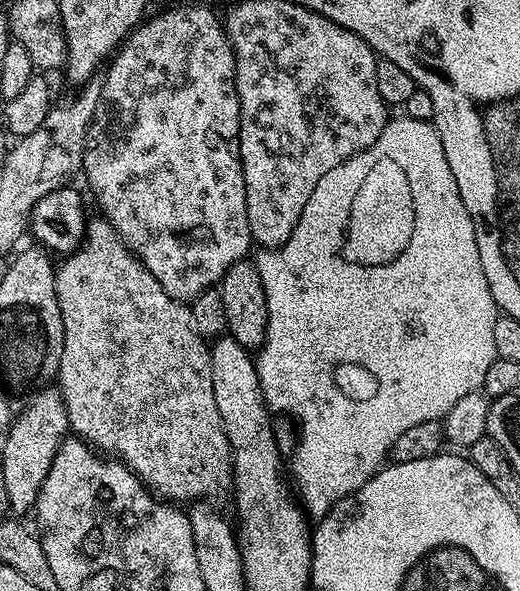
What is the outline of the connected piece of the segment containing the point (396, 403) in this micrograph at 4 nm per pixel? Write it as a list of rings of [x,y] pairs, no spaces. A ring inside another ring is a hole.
[[[399,114],[396,120],[395,117],[388,119],[385,130],[381,130],[381,138],[377,138],[377,142],[373,142],[373,146],[369,146],[364,152],[358,152],[356,156],[349,158],[341,166],[333,166],[333,170],[329,170],[329,174],[325,174],[325,178],[321,178],[321,182],[317,182],[317,186],[313,186],[313,194],[309,194],[309,202],[305,202],[305,210],[301,214],[293,234],[289,234],[285,243],[279,248],[265,248],[256,251],[253,263],[255,269],[261,274],[261,286],[267,307],[267,333],[255,356],[255,370],[261,386],[261,394],[272,413],[284,412],[285,415],[292,416],[299,423],[299,441],[295,444],[295,457],[289,460],[289,472],[293,477],[298,499],[308,517],[322,518],[336,502],[343,500],[346,496],[352,496],[367,479],[384,467],[385,461],[390,457],[393,442],[397,442],[397,438],[401,438],[401,434],[405,434],[405,430],[409,430],[412,426],[417,426],[426,420],[442,421],[443,417],[449,414],[449,410],[453,410],[453,406],[457,406],[457,402],[461,402],[461,398],[465,398],[465,394],[480,391],[485,382],[485,374],[489,374],[489,366],[493,366],[493,362],[497,358],[493,346],[493,322],[497,315],[495,299],[489,290],[489,278],[485,278],[485,269],[481,267],[481,254],[477,254],[477,234],[473,226],[473,218],[469,214],[469,210],[465,210],[465,202],[461,202],[461,190],[457,190],[457,182],[453,182],[453,170],[449,170],[449,162],[445,159],[445,150],[441,147],[441,138],[437,134],[434,123],[431,120],[409,118],[405,114]]]

